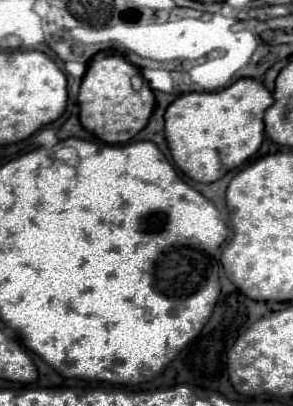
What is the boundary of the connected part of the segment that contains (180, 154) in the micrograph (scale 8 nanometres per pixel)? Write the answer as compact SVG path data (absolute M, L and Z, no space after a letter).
M240 78L224 90L178 96L164 114L165 138L175 166L196 182L216 182L226 172L241 167L262 144L262 118L272 104L272 94L254 78Z

